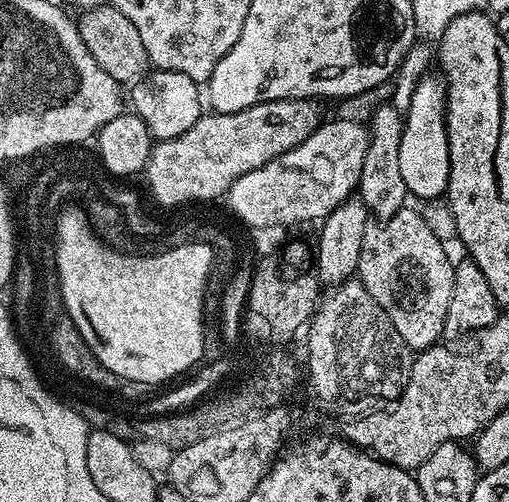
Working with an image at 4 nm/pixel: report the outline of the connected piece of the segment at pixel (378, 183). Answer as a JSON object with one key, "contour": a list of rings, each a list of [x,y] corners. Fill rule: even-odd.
{"contour":[[[392,103],[383,104],[375,109],[367,122],[370,132],[369,146],[366,154],[363,155],[361,178],[357,184],[356,192],[363,199],[370,214],[377,219],[395,215],[407,205],[403,175],[399,172],[399,139],[403,135],[404,126],[402,113]]]}

